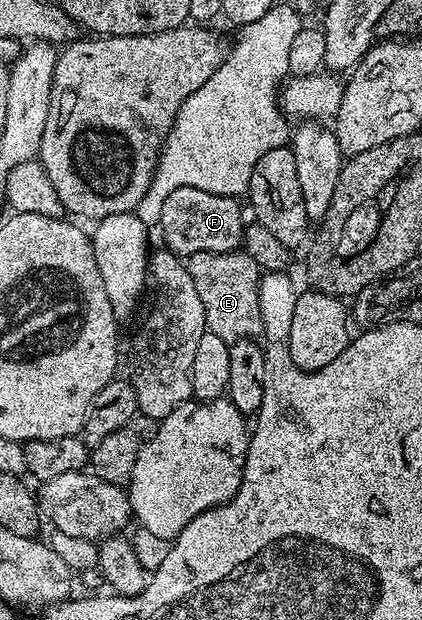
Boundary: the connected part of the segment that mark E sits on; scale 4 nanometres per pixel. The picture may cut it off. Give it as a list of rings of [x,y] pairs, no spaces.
[[[199,252],[187,257],[186,263],[194,281],[194,290],[198,290],[198,298],[202,302],[207,331],[218,334],[218,338],[228,345],[261,335],[262,310],[258,306],[258,286],[262,269],[248,252]]]

